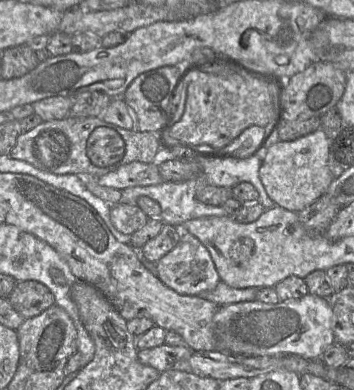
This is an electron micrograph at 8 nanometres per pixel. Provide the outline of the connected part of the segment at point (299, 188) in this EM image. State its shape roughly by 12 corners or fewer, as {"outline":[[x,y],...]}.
{"outline":[[323,129],[267,150],[273,202],[300,212],[334,177]]}

